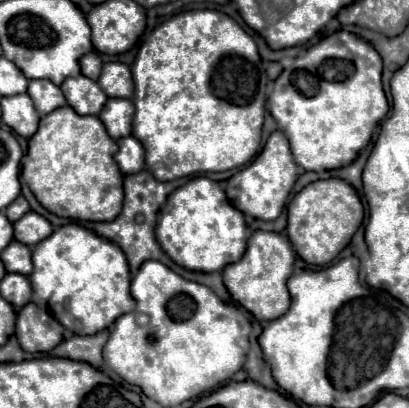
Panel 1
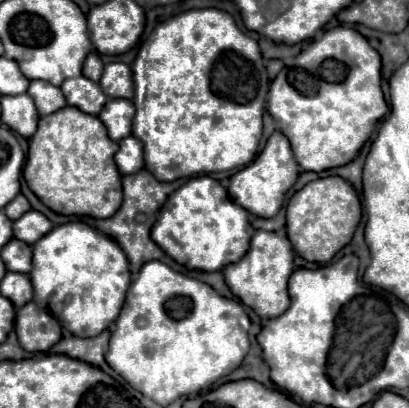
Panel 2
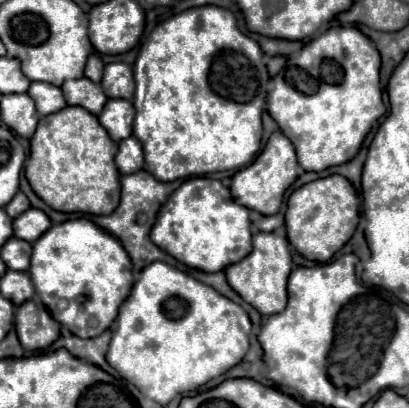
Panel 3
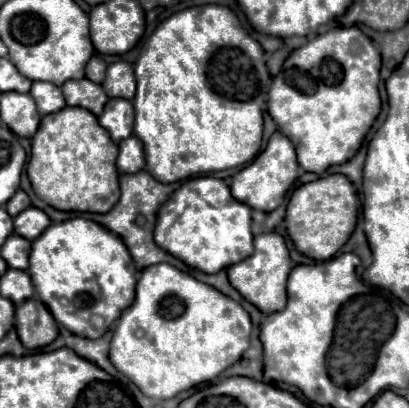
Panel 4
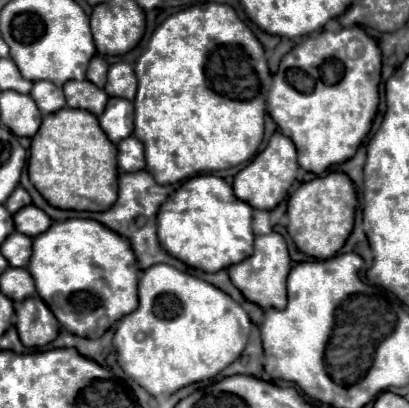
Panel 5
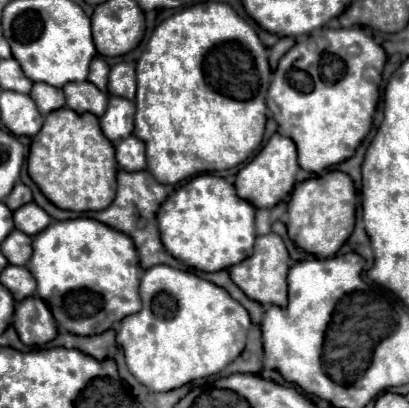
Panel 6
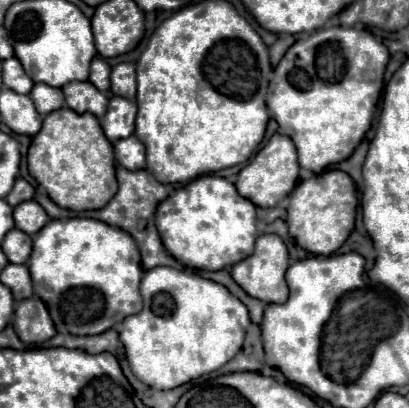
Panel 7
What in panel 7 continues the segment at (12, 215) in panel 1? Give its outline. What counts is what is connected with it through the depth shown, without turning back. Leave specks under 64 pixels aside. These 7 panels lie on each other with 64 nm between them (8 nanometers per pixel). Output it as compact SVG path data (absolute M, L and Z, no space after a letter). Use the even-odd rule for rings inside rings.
M18 178L14 188L10 190L10 194L6 196L6 200L8 200L8 204L12 204L12 208L16 204L20 204L24 200L32 200L32 198L34 198L34 190L32 190L32 186L24 178Z

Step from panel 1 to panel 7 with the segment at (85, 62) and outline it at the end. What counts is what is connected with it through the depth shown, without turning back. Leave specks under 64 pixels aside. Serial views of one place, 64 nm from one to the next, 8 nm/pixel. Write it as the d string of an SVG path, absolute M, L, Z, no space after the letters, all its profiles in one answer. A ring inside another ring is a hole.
M94 58L92 60L92 68L90 68L90 78L88 78L96 88L100 88L100 92L108 92L110 88L110 66L102 60L102 58Z

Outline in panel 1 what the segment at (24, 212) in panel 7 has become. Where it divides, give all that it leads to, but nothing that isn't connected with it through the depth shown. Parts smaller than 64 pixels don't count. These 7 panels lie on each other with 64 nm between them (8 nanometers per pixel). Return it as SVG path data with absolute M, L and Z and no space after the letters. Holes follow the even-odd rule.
M36 212L24 214L18 222L14 222L14 240L34 246L40 240L46 240L52 234L52 226L46 218Z

